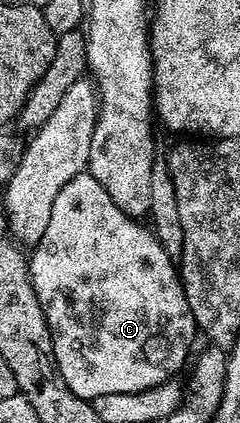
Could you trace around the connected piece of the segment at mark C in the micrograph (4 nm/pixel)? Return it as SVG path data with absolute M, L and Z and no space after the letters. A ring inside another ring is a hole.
M84 172L73 176L71 180L59 192L53 200L53 206L49 212L49 228L45 228L45 236L41 236L39 242L34 243L29 254L29 271L31 274L31 286L35 289L37 300L43 309L43 315L47 321L48 328L51 329L51 353L55 369L58 370L60 378L71 391L79 398L92 400L97 396L108 395L109 393L137 393L145 389L151 389L154 385L170 379L175 374L174 370L179 370L188 361L192 353L191 341L197 338L197 327L195 317L185 300L183 284L177 277L177 268L165 252L165 248L155 238L155 233L150 225L142 221L129 217L105 192L97 180L93 180L90 172Z

